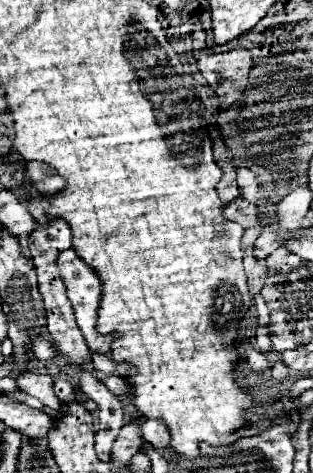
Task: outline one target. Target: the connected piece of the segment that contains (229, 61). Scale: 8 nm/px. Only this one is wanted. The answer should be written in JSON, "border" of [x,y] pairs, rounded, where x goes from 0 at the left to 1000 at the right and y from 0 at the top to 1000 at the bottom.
{"border":[[[786,101],[728,106],[709,114],[658,110],[633,118],[633,140],[658,173],[696,199],[703,228],[735,228],[748,216],[767,211],[792,178],[805,118]]]}

